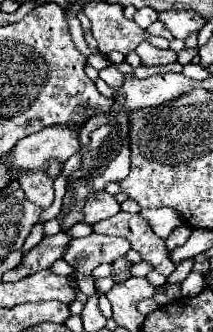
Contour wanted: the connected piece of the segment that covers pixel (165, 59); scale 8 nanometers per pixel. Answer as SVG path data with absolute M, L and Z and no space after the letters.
M149 42L139 44L135 48L135 52L141 56L141 64L145 64L145 66L161 66L161 64L169 64L169 62L177 60L177 52L173 52L171 48L161 50L161 48L151 46Z

